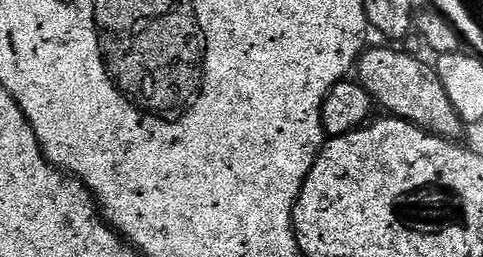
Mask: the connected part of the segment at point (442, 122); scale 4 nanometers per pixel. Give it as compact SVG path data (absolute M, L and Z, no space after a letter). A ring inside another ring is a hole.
M395 46L376 47L365 50L358 60L358 82L366 89L377 108L385 107L389 116L405 119L418 125L431 135L439 135L441 139L459 140L460 134L466 131L465 123L460 120L450 97L446 97L446 89L442 89L442 81L436 75L436 68L431 62L423 63L404 51L395 51Z

